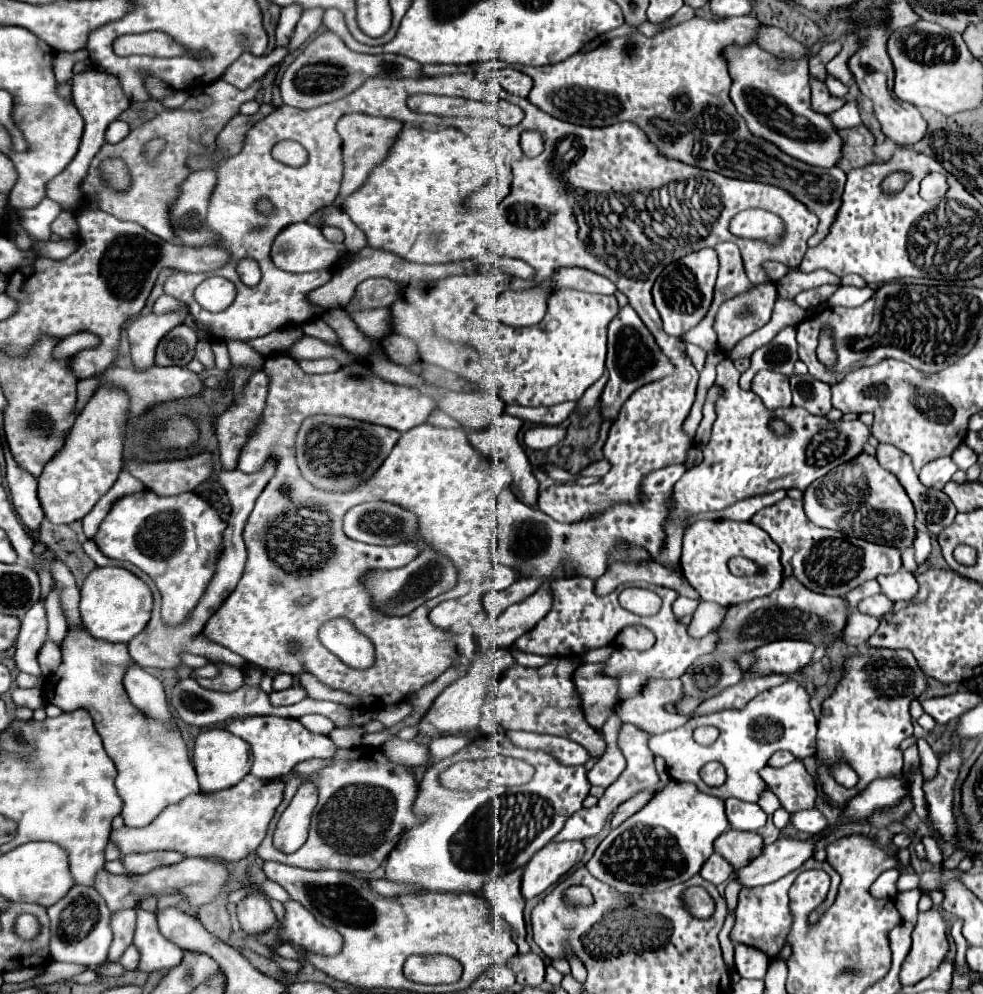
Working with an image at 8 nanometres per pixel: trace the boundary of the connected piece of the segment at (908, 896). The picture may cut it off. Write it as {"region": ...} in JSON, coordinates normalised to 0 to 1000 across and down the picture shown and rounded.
{"region":[[[925,895],[925,897],[915,897],[910,901],[910,911],[915,915],[915,920],[919,922],[921,928],[927,928],[931,930],[933,926],[933,907],[937,903],[937,897],[935,895]]]}

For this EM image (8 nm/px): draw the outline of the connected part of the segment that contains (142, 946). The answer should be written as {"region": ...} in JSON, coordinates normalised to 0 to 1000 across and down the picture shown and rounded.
{"region":[[[139,915],[139,934],[135,952],[141,956],[143,966],[139,976],[143,978],[160,978],[166,974],[176,974],[184,968],[186,958],[176,948],[168,946],[160,934],[160,926],[156,918]]]}

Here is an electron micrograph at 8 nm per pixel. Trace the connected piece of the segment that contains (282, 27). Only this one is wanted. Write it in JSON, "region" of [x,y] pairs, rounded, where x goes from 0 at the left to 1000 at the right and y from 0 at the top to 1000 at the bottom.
{"region":[[[303,4],[287,7],[285,18],[280,32],[281,46],[290,46],[295,42],[299,28],[308,13]]]}

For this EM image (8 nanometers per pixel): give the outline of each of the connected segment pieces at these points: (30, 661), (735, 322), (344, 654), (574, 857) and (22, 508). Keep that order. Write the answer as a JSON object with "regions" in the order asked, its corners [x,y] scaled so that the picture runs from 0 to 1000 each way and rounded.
{"regions":[[[[38,606],[21,624],[21,636],[17,640],[17,656],[15,666],[21,676],[44,680],[38,668],[38,656],[42,646],[48,644],[48,622],[46,622],[46,608]]],[[[776,284],[776,286],[766,286],[766,290],[762,290],[760,294],[750,296],[733,306],[729,318],[727,318],[727,326],[725,326],[727,336],[729,336],[729,350],[736,356],[742,356],[744,350],[752,342],[756,342],[764,334],[772,332],[774,328],[778,328],[784,320],[784,312],[786,312],[788,302],[790,302],[790,288],[786,284]]],[[[339,622],[325,632],[325,644],[355,672],[373,674],[381,668],[379,646],[371,642],[355,624]]],[[[591,845],[556,849],[532,873],[532,885],[530,885],[532,903],[544,903],[556,893],[561,893],[571,881],[575,881],[585,869],[591,867],[593,859],[595,849]]],[[[5,451],[5,463],[7,463],[7,487],[15,515],[21,519],[23,527],[30,533],[38,533],[44,523],[44,513],[38,503],[38,483],[15,467],[9,451]]]]}

